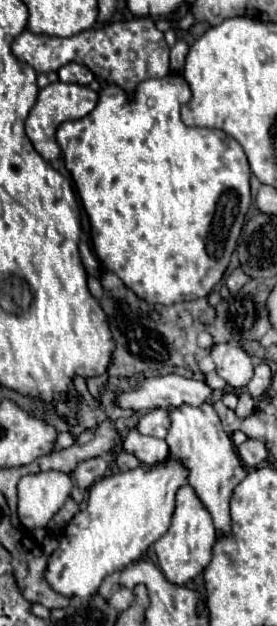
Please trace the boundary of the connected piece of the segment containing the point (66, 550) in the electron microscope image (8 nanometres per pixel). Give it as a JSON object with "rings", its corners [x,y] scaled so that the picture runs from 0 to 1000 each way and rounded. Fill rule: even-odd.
{"rings":[[[610,733],[581,743],[509,743],[509,749],[437,752],[350,768],[321,784],[314,810],[242,835],[213,874],[177,887],[155,922],[191,944],[249,957],[321,957],[386,919],[495,896],[545,867],[603,851],[632,788],[668,762],[668,746]]]}

